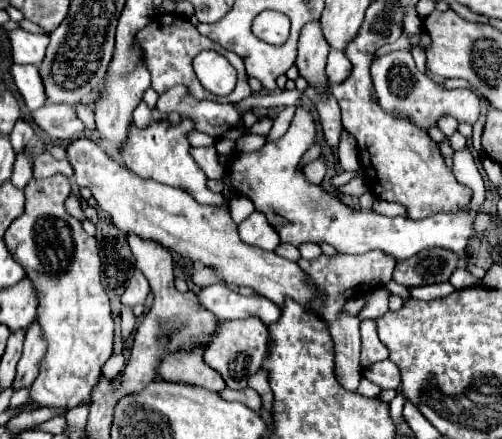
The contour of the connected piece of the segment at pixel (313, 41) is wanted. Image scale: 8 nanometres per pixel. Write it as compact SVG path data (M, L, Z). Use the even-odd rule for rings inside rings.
M320 21L306 23L300 31L296 67L300 69L300 75L314 87L326 87L328 83L328 77L324 73L328 49L330 45L326 43Z

